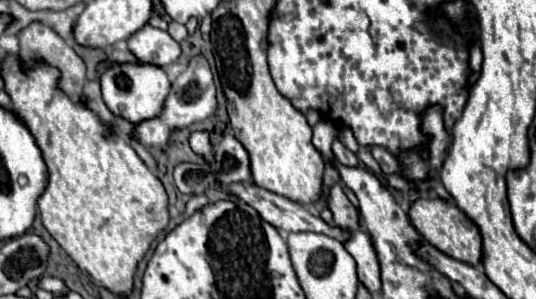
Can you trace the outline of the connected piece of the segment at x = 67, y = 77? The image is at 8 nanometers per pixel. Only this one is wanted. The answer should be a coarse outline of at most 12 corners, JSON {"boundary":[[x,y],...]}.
{"boundary":[[31,22],[19,56],[61,70],[61,90],[81,98],[85,64],[53,28]]}

